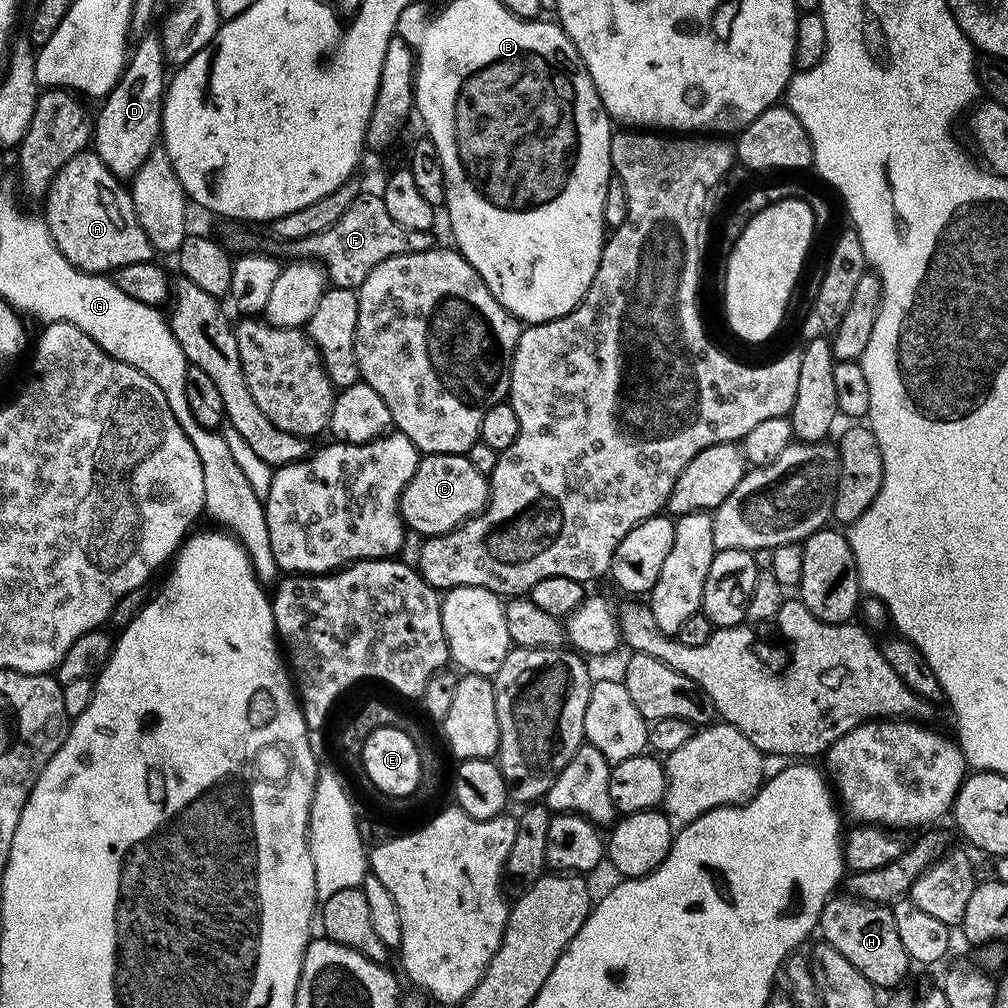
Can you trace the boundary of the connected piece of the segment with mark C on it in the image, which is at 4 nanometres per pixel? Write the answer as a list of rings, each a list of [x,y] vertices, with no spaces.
[[[421,455],[418,466],[414,470],[414,478],[410,478],[410,482],[400,495],[400,517],[404,520],[405,529],[417,531],[424,538],[453,532],[457,526],[465,524],[471,516],[477,516],[488,505],[489,483],[489,477],[478,474],[478,470],[474,470],[474,462],[470,462],[467,455]]]

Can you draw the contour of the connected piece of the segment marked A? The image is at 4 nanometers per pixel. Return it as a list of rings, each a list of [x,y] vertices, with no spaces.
[[[85,150],[70,158],[70,162],[66,162],[62,170],[58,170],[43,197],[42,219],[48,225],[58,250],[62,250],[64,257],[82,272],[111,274],[122,266],[146,264],[153,259],[154,249],[150,238],[146,238],[146,230],[142,230],[134,214],[131,191],[120,184],[123,184],[121,177],[115,176],[102,162],[102,158],[96,156],[95,151]]]

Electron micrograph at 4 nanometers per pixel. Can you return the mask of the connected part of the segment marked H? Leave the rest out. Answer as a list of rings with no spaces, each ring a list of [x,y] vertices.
[[[833,894],[828,897],[826,906],[822,910],[820,915],[820,926],[818,929],[819,935],[821,936],[823,943],[834,946],[834,950],[838,950],[838,954],[842,954],[842,958],[846,958],[846,962],[850,962],[850,966],[854,966],[854,970],[858,970],[858,974],[862,974],[862,978],[866,978],[870,983],[875,984],[877,989],[884,990],[884,988],[895,989],[897,986],[895,984],[900,984],[904,980],[904,975],[908,972],[908,967],[910,967],[910,961],[908,955],[906,954],[906,946],[902,946],[902,938],[898,934],[898,925],[894,923],[894,914],[892,913],[891,907],[888,906],[869,906],[864,903],[863,900],[858,900],[855,898],[849,898],[844,894]]]

